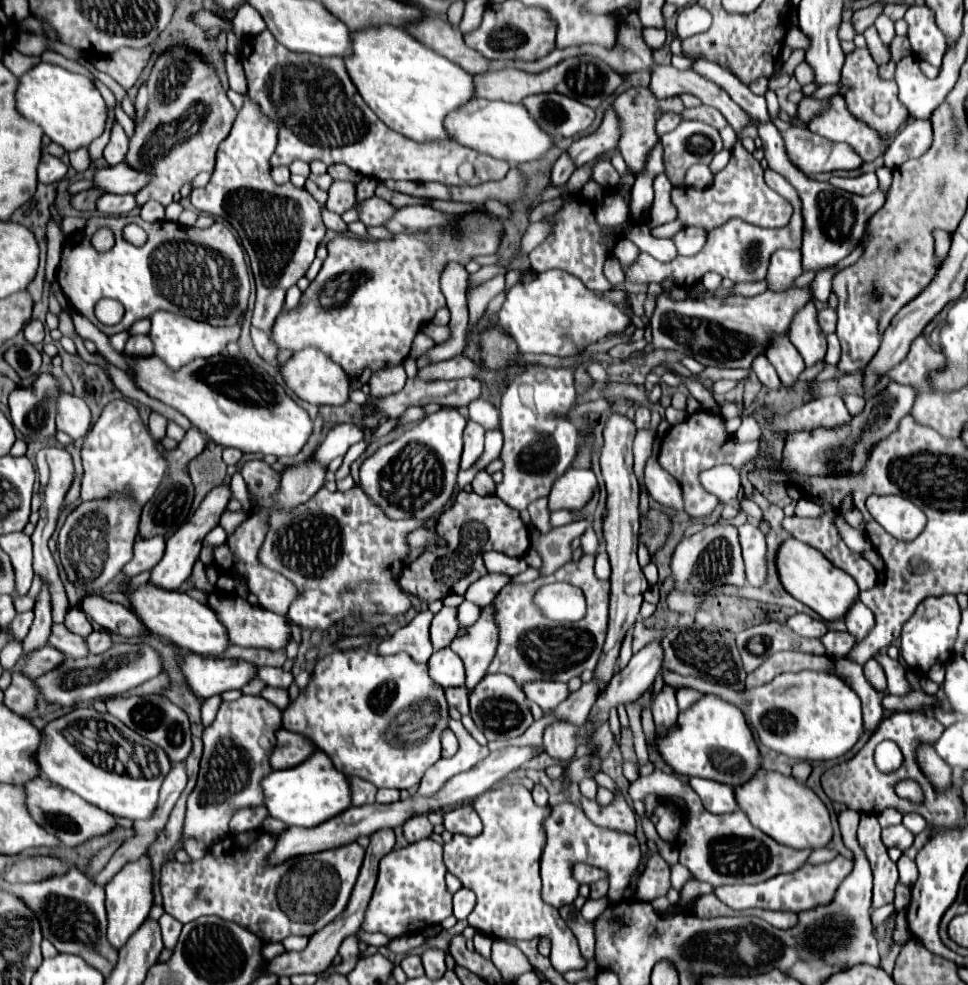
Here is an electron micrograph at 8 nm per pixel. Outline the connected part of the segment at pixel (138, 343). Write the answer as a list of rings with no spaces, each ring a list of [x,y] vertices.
[[[136,334],[128,338],[128,346],[124,348],[124,356],[152,356],[154,346],[148,334]]]

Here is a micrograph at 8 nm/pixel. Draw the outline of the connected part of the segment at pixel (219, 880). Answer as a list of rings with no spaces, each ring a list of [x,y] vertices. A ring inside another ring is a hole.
[[[260,828],[228,834],[220,842],[228,842],[220,854],[210,850],[196,862],[180,864],[168,860],[162,866],[160,888],[166,912],[182,924],[214,914],[240,924],[264,942],[282,942],[292,934],[310,938],[324,924],[330,924],[344,912],[364,860],[364,850],[352,842],[336,850],[296,856],[272,866],[268,858],[276,848],[276,834]],[[324,860],[330,860],[326,870]]]

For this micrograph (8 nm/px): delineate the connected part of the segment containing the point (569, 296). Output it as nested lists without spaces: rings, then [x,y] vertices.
[[[548,270],[548,272],[538,274],[538,278],[534,282],[530,282],[530,284],[518,282],[508,290],[506,302],[502,304],[502,310],[498,314],[498,326],[506,328],[512,334],[512,338],[518,342],[518,350],[522,354],[532,352],[532,354],[552,354],[552,356],[568,358],[568,356],[580,354],[588,344],[594,344],[608,336],[624,334],[628,330],[632,320],[630,320],[630,314],[624,308],[620,308],[620,304],[626,304],[630,308],[628,294],[624,290],[612,288],[606,292],[594,292],[568,272]]]

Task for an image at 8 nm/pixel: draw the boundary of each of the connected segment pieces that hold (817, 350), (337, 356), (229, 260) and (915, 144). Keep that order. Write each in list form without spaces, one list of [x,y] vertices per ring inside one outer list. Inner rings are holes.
[[[808,302],[798,316],[790,322],[790,332],[786,332],[790,342],[802,354],[806,366],[814,366],[824,360],[826,354],[826,334],[818,326],[818,310],[814,302]]]
[[[474,212],[464,214],[456,228],[430,230],[420,234],[396,234],[394,240],[376,240],[364,242],[350,238],[346,234],[338,234],[328,244],[328,258],[322,264],[318,276],[306,288],[306,296],[302,294],[298,308],[282,310],[274,322],[270,332],[270,340],[278,346],[278,350],[298,352],[302,348],[314,346],[326,356],[330,356],[350,380],[360,378],[368,368],[372,374],[386,370],[390,366],[402,366],[408,358],[414,336],[418,334],[424,322],[430,322],[438,308],[446,306],[444,294],[440,292],[440,272],[450,260],[458,264],[470,262],[474,256],[496,254],[502,238],[502,224],[496,216]]]
[[[92,216],[84,230],[66,236],[56,280],[62,292],[66,294],[68,302],[74,306],[74,310],[84,314],[94,326],[98,326],[108,336],[128,330],[136,320],[150,318],[158,310],[182,314],[194,320],[208,322],[212,326],[232,326],[238,322],[240,314],[248,308],[248,296],[250,296],[250,280],[248,280],[248,266],[244,260],[244,248],[240,246],[236,236],[220,222],[216,222],[212,228],[198,230],[198,228],[186,228],[168,220],[144,222],[140,216]],[[126,224],[138,224],[140,228],[144,228],[144,232],[148,234],[148,240],[144,246],[134,246],[124,238],[122,230]],[[100,226],[110,226],[116,236],[116,244],[108,252],[98,252],[90,244],[92,234]],[[100,298],[114,298],[122,302],[124,318],[118,324],[106,326],[94,316],[94,306]]]
[[[914,120],[906,124],[890,142],[888,150],[884,152],[884,164],[888,168],[898,168],[910,158],[922,156],[932,144],[932,124],[930,120]]]

